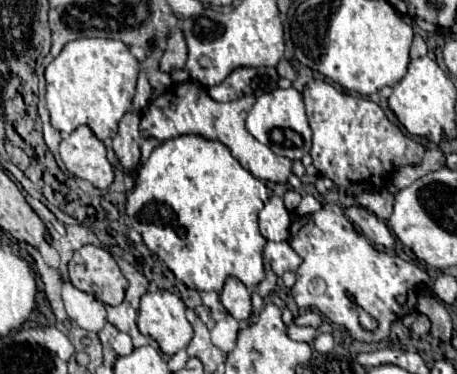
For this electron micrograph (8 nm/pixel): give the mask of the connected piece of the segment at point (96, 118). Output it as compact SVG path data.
M76 39L70 41L60 55L46 67L46 105L52 127L60 133L72 133L80 125L88 125L100 141L112 139L118 121L132 107L140 63L128 47L116 39Z

